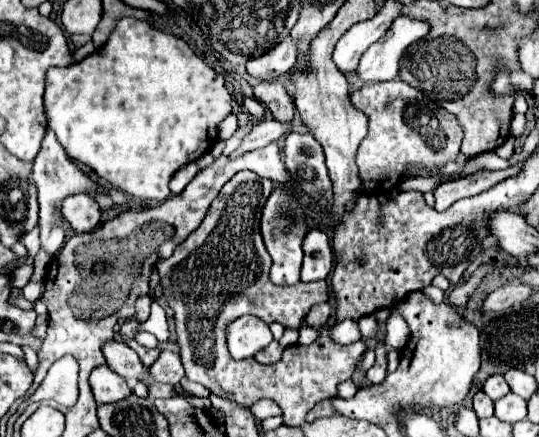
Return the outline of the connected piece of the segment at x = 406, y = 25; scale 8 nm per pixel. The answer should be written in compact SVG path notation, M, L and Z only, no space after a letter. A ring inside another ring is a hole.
M398 16L388 32L362 54L356 76L364 84L394 80L398 76L398 58L404 54L404 48L424 38L426 34L428 24L424 24L422 20Z

